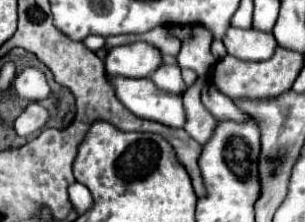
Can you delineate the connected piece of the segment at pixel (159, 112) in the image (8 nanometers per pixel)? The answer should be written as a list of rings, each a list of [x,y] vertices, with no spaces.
[[[106,75],[106,79],[114,87],[116,97],[138,117],[152,119],[178,129],[184,125],[182,97],[174,97],[172,93],[156,89],[150,79],[128,79],[112,75]]]

